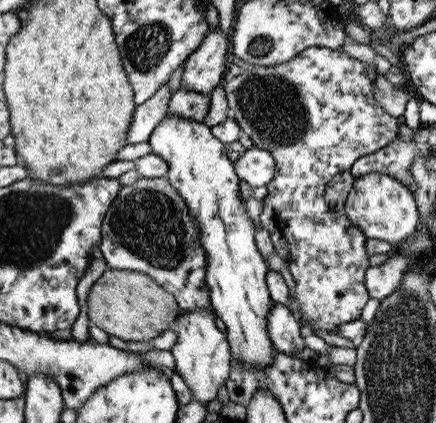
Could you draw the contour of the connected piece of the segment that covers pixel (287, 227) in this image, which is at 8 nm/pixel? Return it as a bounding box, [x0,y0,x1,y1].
[224,46,400,336]

